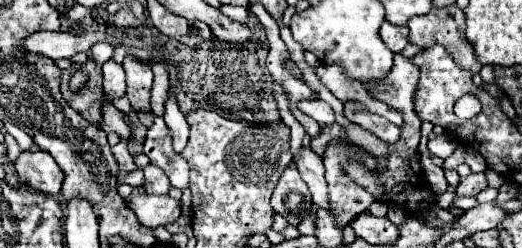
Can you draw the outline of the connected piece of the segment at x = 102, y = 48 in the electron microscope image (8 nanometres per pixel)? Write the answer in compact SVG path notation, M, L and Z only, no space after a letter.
M97 42L97 44L93 44L91 50L93 50L93 58L97 60L99 66L113 56L113 46L109 46L107 42Z

